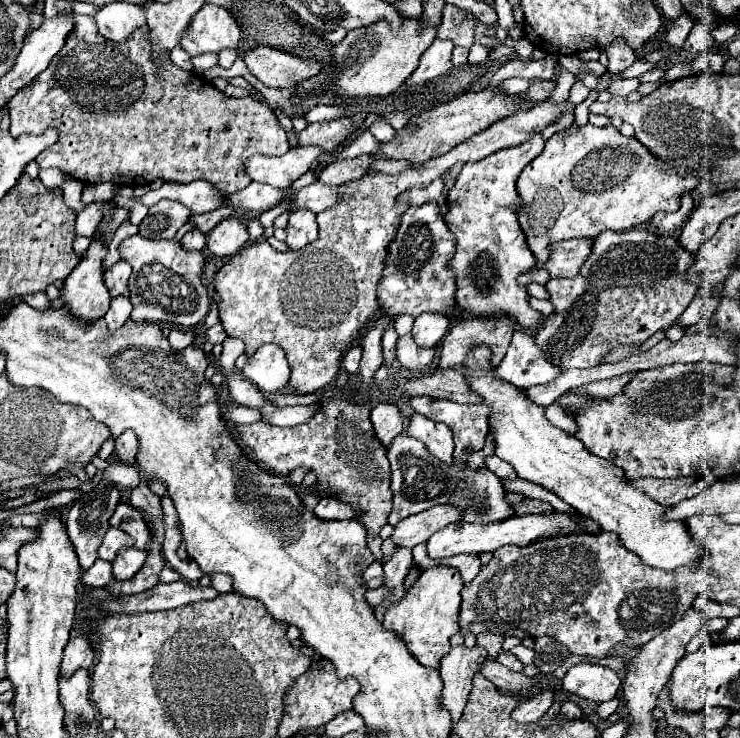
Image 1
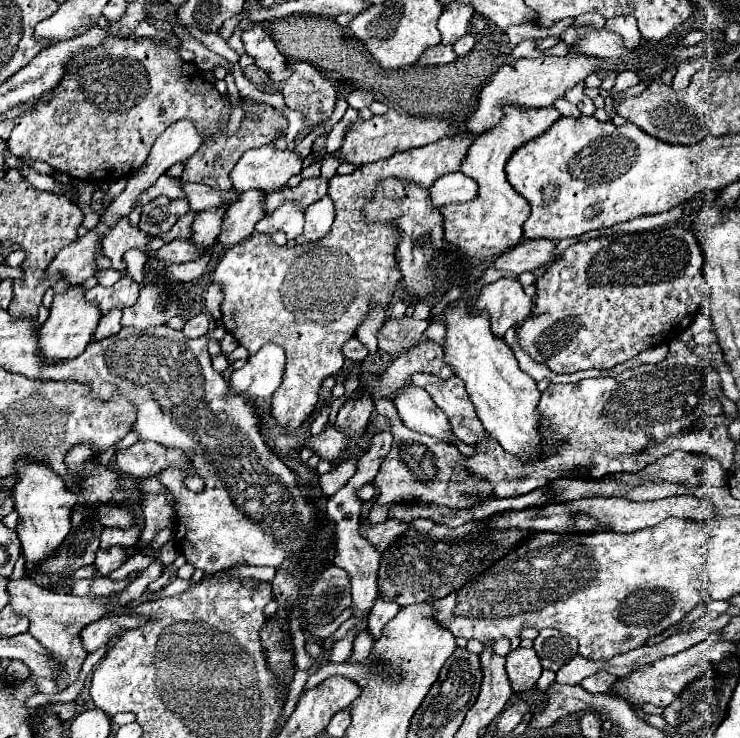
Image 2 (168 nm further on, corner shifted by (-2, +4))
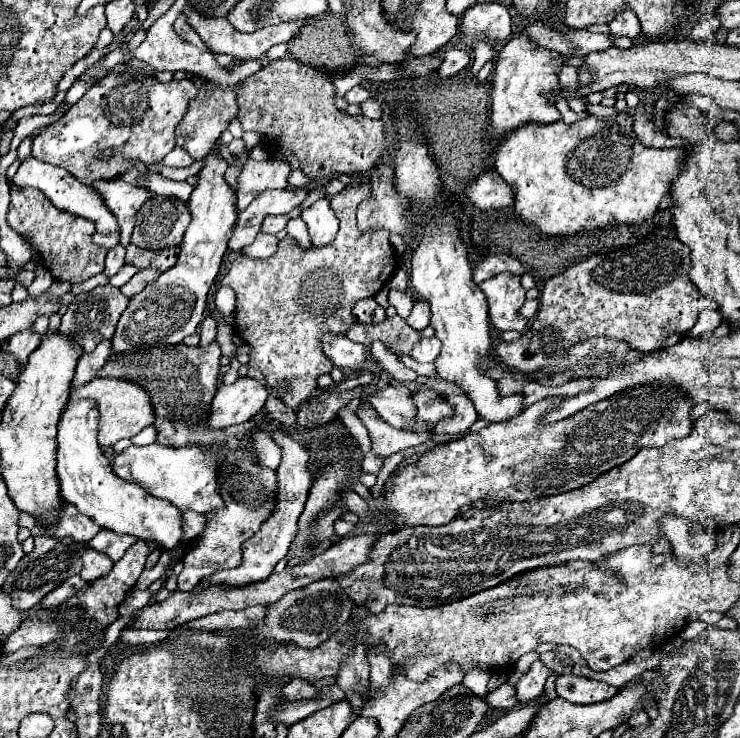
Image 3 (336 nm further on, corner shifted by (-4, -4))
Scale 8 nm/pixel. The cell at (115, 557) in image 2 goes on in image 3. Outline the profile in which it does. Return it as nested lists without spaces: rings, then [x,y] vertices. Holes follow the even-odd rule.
[[[85,548],[81,554],[81,560],[83,560],[83,568],[81,568],[79,576],[85,578],[87,582],[109,574],[109,570],[113,566],[113,562],[109,560],[107,554],[101,554],[99,550],[93,550],[93,548]]]

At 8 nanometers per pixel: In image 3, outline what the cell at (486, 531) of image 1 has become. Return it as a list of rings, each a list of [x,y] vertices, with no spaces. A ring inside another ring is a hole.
[[[665,516],[661,520],[661,532],[673,544],[675,556],[689,562],[705,562],[715,550],[715,540],[707,530],[679,516]]]

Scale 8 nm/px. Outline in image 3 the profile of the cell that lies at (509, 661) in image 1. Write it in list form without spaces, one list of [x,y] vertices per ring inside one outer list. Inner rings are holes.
[[[537,660],[531,666],[531,670],[527,674],[523,674],[521,680],[517,682],[517,698],[519,698],[519,702],[529,702],[529,700],[539,698],[549,674],[551,674],[551,670],[541,660]]]

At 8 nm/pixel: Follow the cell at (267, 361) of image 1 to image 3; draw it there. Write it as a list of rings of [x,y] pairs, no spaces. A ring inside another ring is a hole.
[[[245,376],[231,386],[221,386],[211,402],[209,428],[223,430],[251,420],[265,404],[267,390],[261,382]]]

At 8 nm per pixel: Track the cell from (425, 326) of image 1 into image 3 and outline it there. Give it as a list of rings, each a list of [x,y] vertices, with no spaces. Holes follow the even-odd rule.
[[[425,300],[415,302],[415,306],[407,318],[407,324],[413,326],[415,330],[423,330],[429,326],[429,304]]]

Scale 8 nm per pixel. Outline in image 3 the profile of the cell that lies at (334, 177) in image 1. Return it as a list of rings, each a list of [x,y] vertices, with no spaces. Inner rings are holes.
[[[269,216],[263,220],[263,226],[261,226],[261,232],[267,232],[267,234],[277,234],[279,230],[283,230],[287,224],[287,216]]]

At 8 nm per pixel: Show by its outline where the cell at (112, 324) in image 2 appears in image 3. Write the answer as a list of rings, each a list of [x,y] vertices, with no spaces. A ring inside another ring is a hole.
[[[103,340],[101,346],[97,346],[91,354],[85,354],[79,358],[77,368],[75,368],[75,378],[71,386],[81,386],[93,378],[97,378],[97,370],[101,370],[101,366],[107,362],[111,348],[109,348],[109,340]]]

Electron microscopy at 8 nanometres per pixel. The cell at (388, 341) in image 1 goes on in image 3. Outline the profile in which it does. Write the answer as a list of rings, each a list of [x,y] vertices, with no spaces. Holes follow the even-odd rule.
[[[395,270],[393,278],[389,278],[389,288],[397,288],[397,290],[407,290],[407,272],[405,270]]]

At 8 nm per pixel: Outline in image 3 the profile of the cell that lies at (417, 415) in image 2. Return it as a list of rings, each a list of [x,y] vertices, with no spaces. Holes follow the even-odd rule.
[[[387,386],[383,390],[373,390],[367,392],[363,398],[369,400],[373,410],[391,426],[401,428],[401,430],[411,430],[413,428],[413,402],[411,402],[411,392],[405,390],[403,386]]]

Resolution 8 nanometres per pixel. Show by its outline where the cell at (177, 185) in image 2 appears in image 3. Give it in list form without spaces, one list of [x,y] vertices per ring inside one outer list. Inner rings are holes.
[[[121,178],[99,180],[91,186],[97,188],[97,194],[101,194],[101,198],[105,198],[105,206],[113,210],[113,216],[121,228],[121,246],[127,248],[131,242],[131,230],[135,226],[135,214],[151,196],[151,192],[139,186],[131,186]]]

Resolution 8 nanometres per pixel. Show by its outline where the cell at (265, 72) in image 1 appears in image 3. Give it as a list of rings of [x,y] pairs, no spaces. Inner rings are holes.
[[[187,4],[187,6],[181,10],[181,14],[187,16],[187,22],[193,26],[193,30],[201,36],[201,40],[207,44],[207,48],[209,48],[211,52],[215,52],[215,54],[231,54],[231,56],[241,58],[241,60],[257,60],[257,58],[261,58],[271,46],[291,40],[291,38],[299,32],[299,28],[305,24],[305,22],[285,22],[285,24],[277,24],[277,26],[265,26],[265,28],[261,28],[261,30],[257,30],[257,32],[241,34],[239,30],[235,30],[235,28],[227,22],[227,18],[221,18],[221,20],[219,20],[219,18],[205,18],[205,16],[199,14],[197,10],[193,10],[191,4]]]

